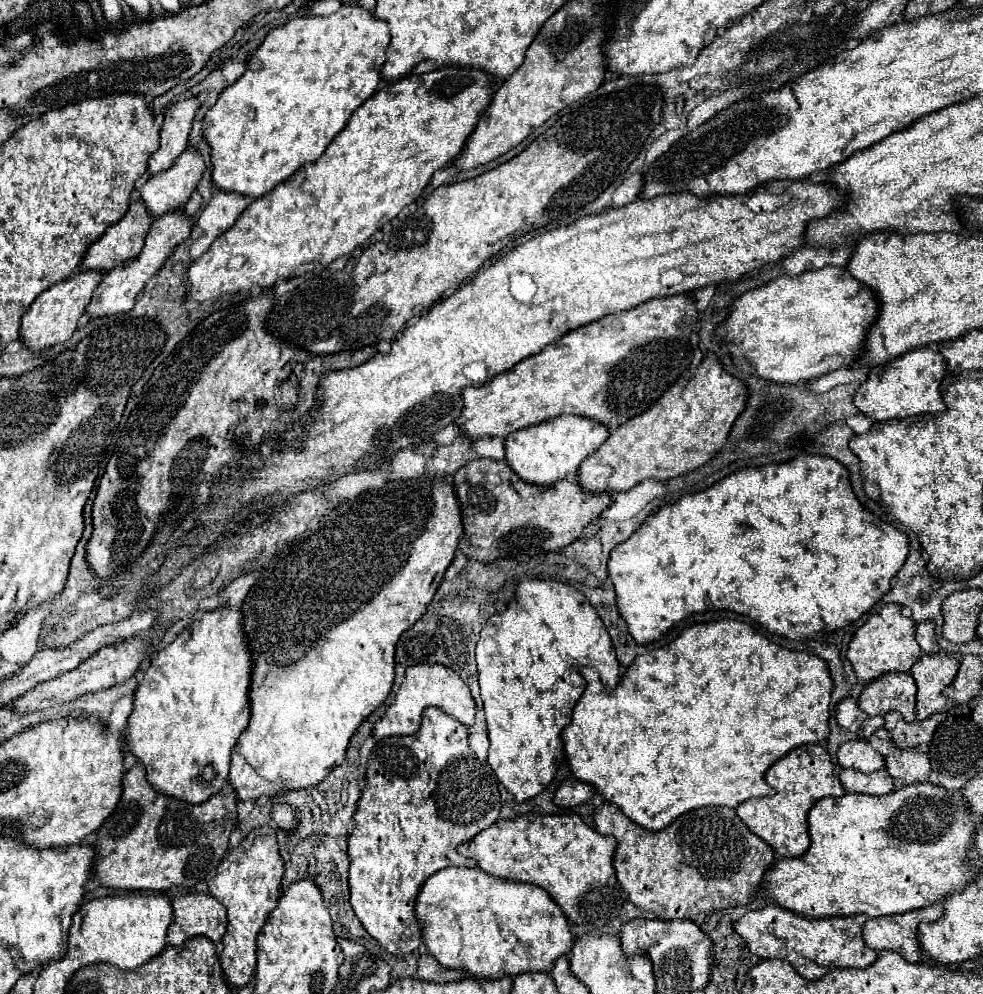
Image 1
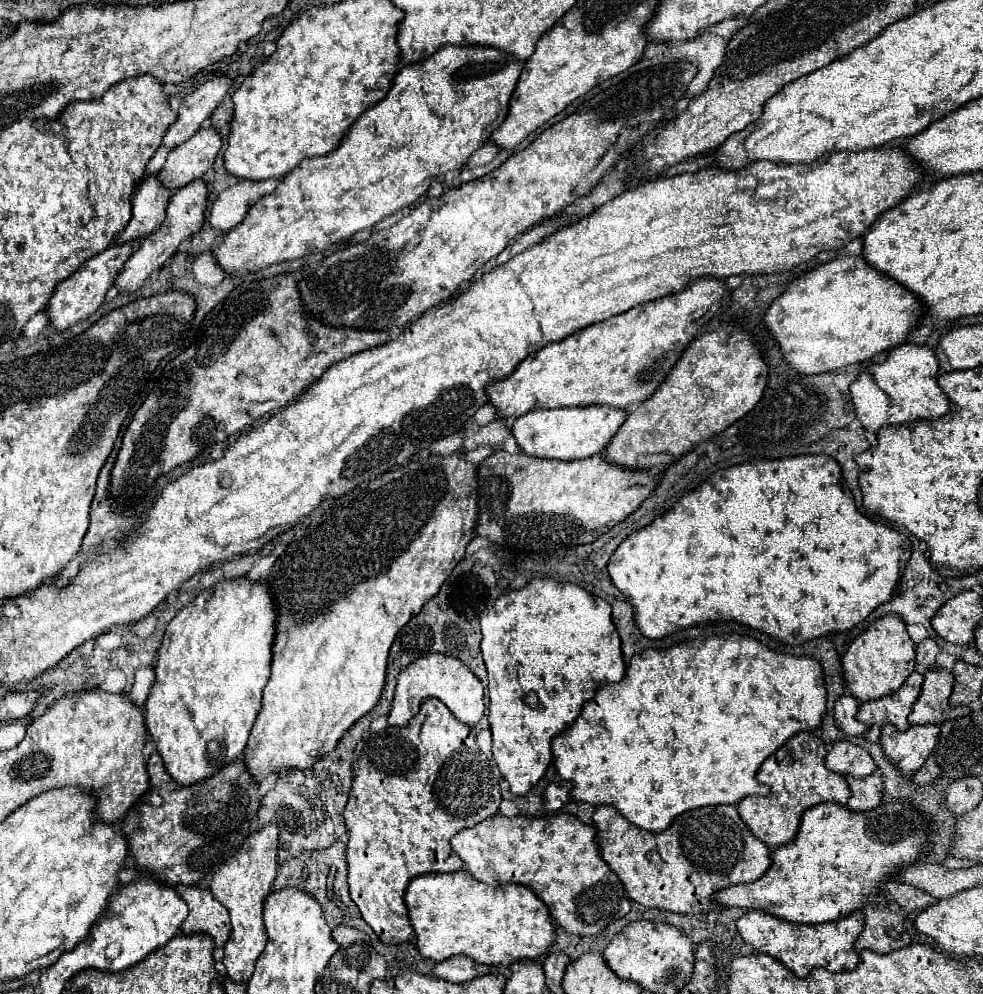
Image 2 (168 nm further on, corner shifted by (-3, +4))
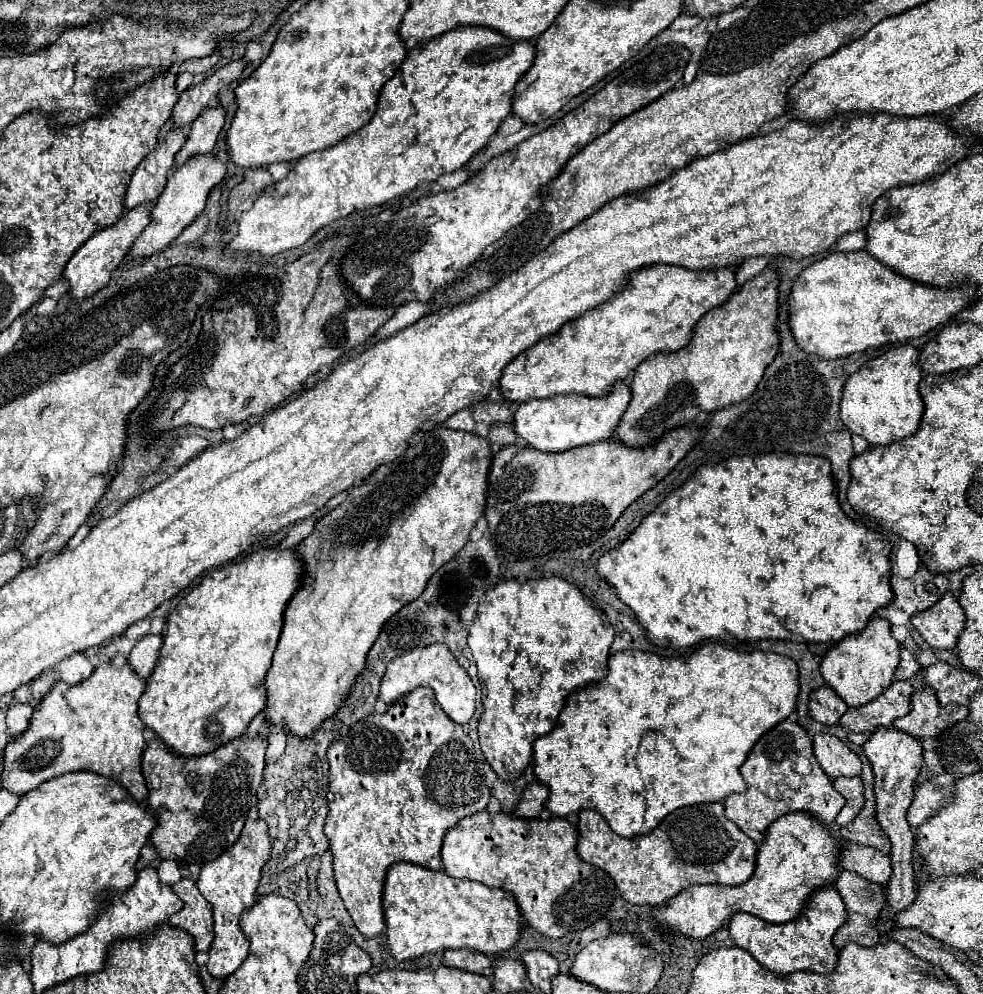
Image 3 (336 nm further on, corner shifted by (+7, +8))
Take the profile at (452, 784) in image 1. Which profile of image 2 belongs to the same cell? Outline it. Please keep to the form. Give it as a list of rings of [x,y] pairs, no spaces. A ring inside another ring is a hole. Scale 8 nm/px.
[[[427,698],[407,726],[389,726],[367,740],[361,756],[353,764],[353,784],[343,818],[349,832],[347,866],[351,900],[383,944],[403,944],[413,938],[403,900],[405,888],[413,876],[463,868],[463,862],[451,850],[451,838],[499,812],[501,790],[497,778],[497,764],[485,754],[479,754],[471,728],[459,722],[437,698]]]

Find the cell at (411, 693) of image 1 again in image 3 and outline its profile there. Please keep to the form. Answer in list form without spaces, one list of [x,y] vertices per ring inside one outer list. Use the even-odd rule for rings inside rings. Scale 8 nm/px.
[[[431,644],[423,648],[415,648],[411,652],[405,652],[403,656],[397,656],[387,664],[385,676],[381,680],[381,700],[387,706],[393,706],[401,696],[409,694],[411,690],[427,686],[435,692],[435,698],[443,712],[457,724],[465,726],[471,716],[475,714],[475,684],[471,682],[465,668],[455,660],[451,650],[443,644]]]

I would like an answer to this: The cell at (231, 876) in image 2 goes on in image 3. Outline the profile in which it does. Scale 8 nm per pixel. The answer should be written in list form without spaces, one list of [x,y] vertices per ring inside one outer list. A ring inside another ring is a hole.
[[[249,820],[243,826],[243,832],[239,840],[225,850],[217,860],[203,866],[197,888],[205,896],[205,900],[213,906],[213,920],[215,920],[215,940],[209,950],[209,962],[207,970],[215,978],[227,978],[231,976],[241,962],[245,960],[249,952],[249,938],[243,934],[241,928],[241,912],[251,908],[257,900],[257,884],[261,880],[261,868],[269,860],[271,852],[271,838],[267,834],[265,820]]]

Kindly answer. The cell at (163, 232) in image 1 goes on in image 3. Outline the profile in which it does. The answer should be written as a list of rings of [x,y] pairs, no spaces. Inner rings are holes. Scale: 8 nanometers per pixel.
[[[211,154],[195,156],[193,160],[187,160],[181,168],[175,168],[173,174],[169,174],[169,178],[167,178],[167,186],[165,186],[163,194],[157,198],[157,204],[151,212],[149,226],[141,232],[141,236],[131,246],[127,260],[133,262],[133,260],[139,260],[139,258],[165,250],[203,212],[205,200],[207,200],[211,188],[223,180],[225,172],[227,172],[225,164],[215,160]]]

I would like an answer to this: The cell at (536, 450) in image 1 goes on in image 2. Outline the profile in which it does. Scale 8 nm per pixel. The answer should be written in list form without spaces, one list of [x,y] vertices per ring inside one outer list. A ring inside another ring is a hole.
[[[575,406],[559,410],[533,410],[519,416],[513,424],[513,436],[519,448],[537,458],[557,458],[557,460],[579,460],[599,454],[607,448],[619,426],[625,422],[627,412],[611,406]]]

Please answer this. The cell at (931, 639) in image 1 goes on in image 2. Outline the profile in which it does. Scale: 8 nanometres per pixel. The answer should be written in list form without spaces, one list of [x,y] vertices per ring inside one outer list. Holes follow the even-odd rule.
[[[931,638],[923,640],[923,642],[919,642],[915,646],[915,650],[917,650],[917,654],[915,654],[915,662],[917,664],[925,666],[927,670],[935,668],[935,656],[939,654],[939,646],[935,644],[935,640],[931,640]]]

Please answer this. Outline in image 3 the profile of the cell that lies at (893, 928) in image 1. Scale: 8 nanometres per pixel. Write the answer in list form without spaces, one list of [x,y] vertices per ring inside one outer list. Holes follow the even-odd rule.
[[[847,870],[841,872],[835,886],[837,886],[837,892],[841,894],[841,898],[843,898],[845,906],[847,906],[847,912],[849,912],[849,920],[841,926],[841,932],[837,932],[835,938],[833,938],[835,948],[843,948],[849,942],[855,942],[859,946],[877,946],[881,942],[881,934],[877,930],[877,920],[879,920],[881,908],[887,904],[885,886],[875,884],[871,880],[865,880],[865,878],[857,876],[853,872],[847,872]]]

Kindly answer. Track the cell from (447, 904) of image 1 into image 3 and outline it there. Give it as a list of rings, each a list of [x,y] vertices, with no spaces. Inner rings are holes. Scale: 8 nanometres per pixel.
[[[409,862],[389,868],[383,888],[383,910],[389,950],[399,962],[449,948],[499,954],[511,950],[521,938],[521,914],[511,894]]]

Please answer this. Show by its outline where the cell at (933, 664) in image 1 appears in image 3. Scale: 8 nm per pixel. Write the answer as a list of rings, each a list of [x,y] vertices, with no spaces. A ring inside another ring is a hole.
[[[923,686],[911,696],[911,710],[903,718],[895,720],[897,730],[905,730],[911,736],[933,738],[951,724],[963,720],[967,716],[967,706],[949,706],[949,714],[943,714],[935,690]]]

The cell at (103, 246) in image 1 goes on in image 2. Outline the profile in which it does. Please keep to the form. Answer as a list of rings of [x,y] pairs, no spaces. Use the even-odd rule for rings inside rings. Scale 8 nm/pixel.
[[[147,174],[139,184],[137,192],[133,194],[135,200],[135,216],[129,220],[117,242],[125,240],[139,240],[149,236],[159,224],[165,220],[165,208],[169,204],[171,192],[155,180],[155,174]]]

